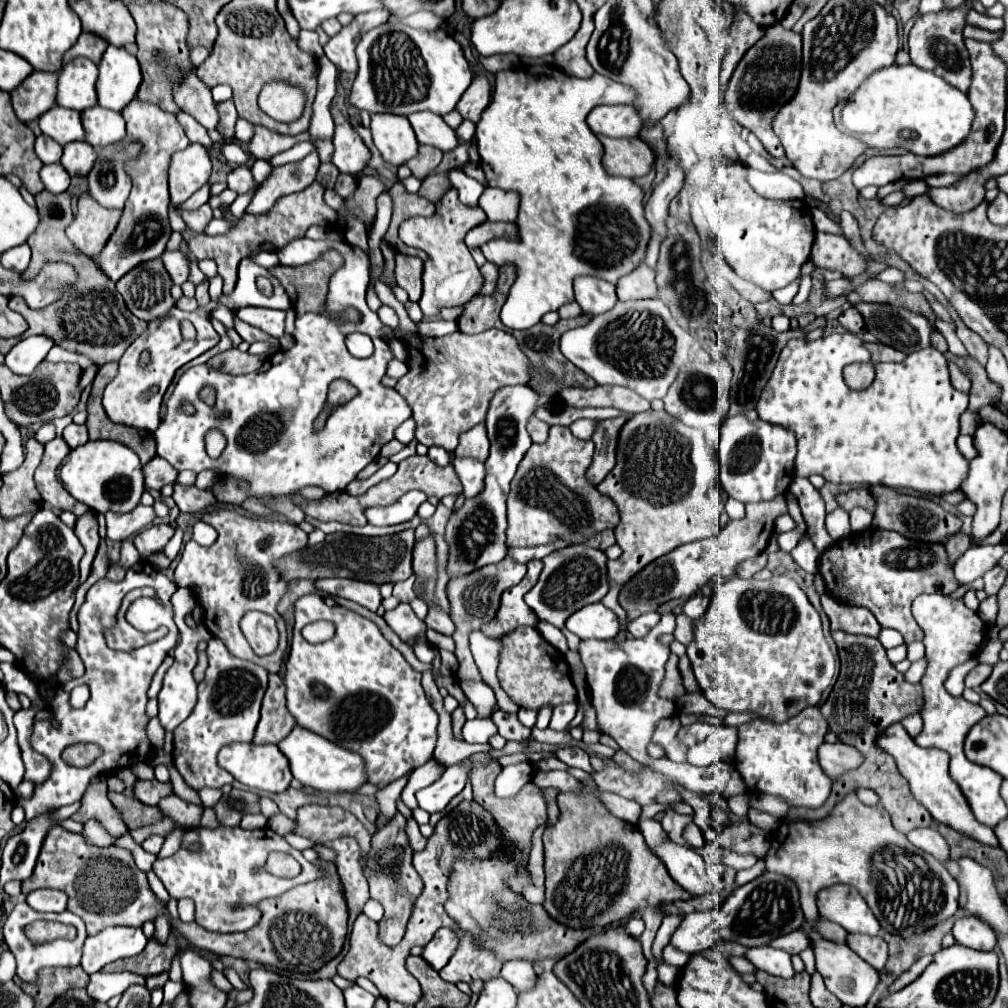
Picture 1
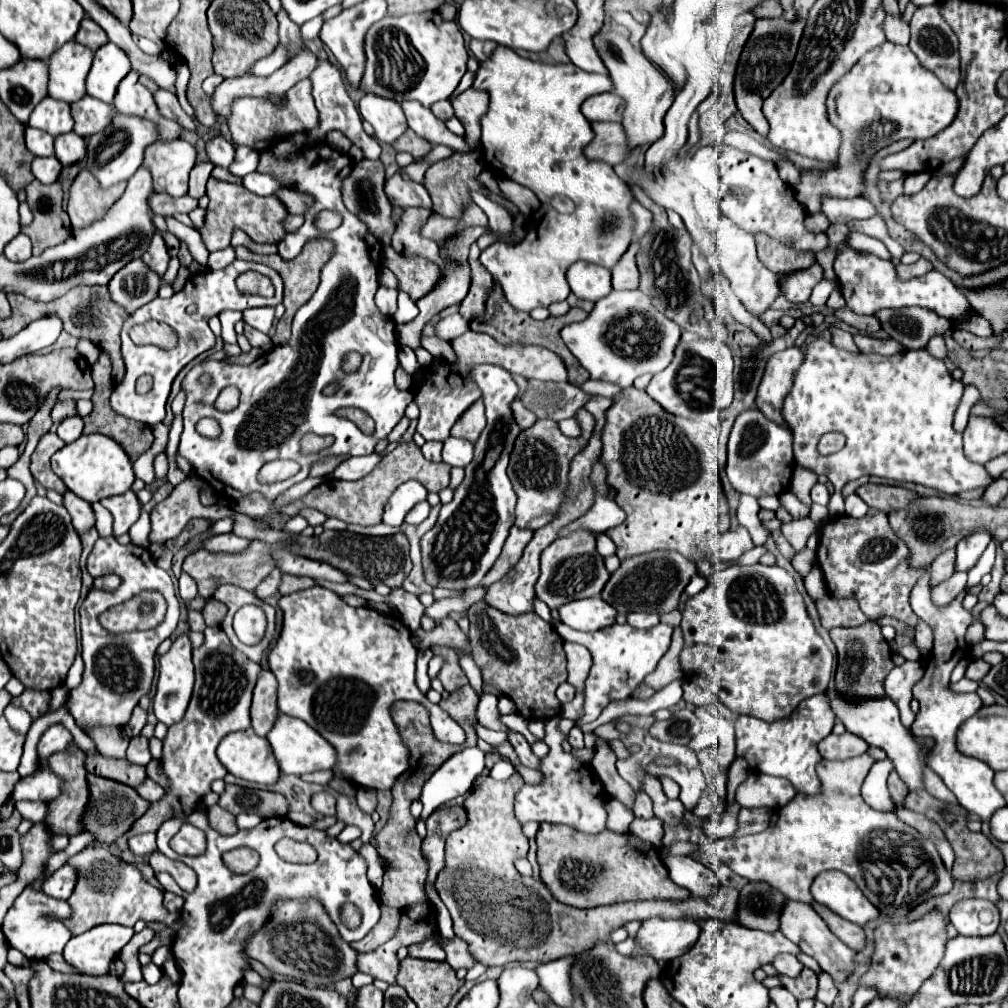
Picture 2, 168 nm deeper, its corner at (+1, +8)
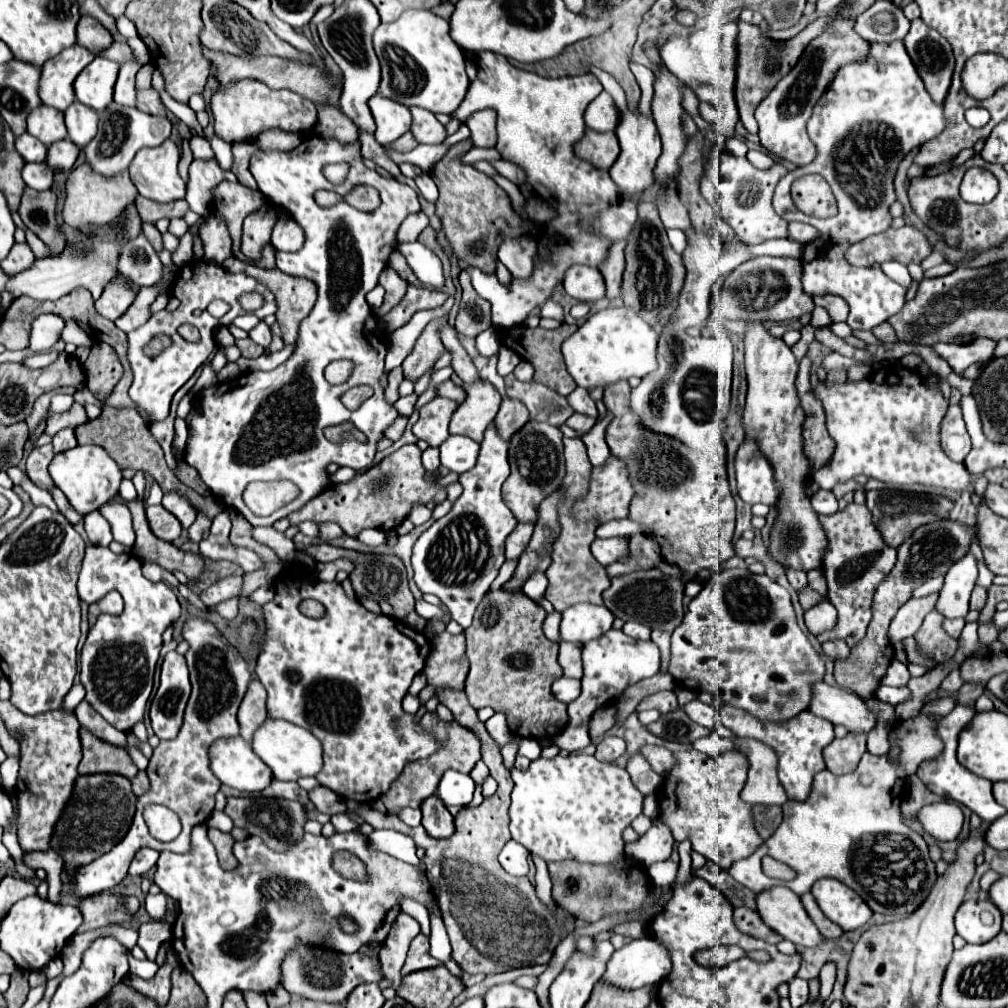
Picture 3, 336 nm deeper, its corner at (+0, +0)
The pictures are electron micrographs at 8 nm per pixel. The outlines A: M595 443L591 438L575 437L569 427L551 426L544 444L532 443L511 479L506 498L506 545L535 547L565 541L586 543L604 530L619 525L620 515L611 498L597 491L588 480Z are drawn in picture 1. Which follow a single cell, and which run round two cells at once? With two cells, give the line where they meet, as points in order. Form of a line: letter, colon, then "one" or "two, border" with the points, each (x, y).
A: one

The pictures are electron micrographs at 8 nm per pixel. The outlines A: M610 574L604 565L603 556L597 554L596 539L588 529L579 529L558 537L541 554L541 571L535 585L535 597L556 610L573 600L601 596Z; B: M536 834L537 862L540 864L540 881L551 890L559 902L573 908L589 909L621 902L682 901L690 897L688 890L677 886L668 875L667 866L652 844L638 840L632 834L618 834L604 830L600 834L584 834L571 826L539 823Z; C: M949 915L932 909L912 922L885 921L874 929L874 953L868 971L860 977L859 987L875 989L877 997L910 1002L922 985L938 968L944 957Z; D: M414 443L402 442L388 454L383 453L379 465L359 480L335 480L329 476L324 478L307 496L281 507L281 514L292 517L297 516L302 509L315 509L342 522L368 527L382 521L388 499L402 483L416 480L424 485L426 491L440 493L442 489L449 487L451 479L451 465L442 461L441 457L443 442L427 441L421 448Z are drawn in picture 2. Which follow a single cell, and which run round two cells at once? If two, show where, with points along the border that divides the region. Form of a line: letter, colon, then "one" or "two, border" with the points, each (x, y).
A: one
B: one
C: one
D: two, border (421, 448), (421, 453), (430, 461), (441, 461)

